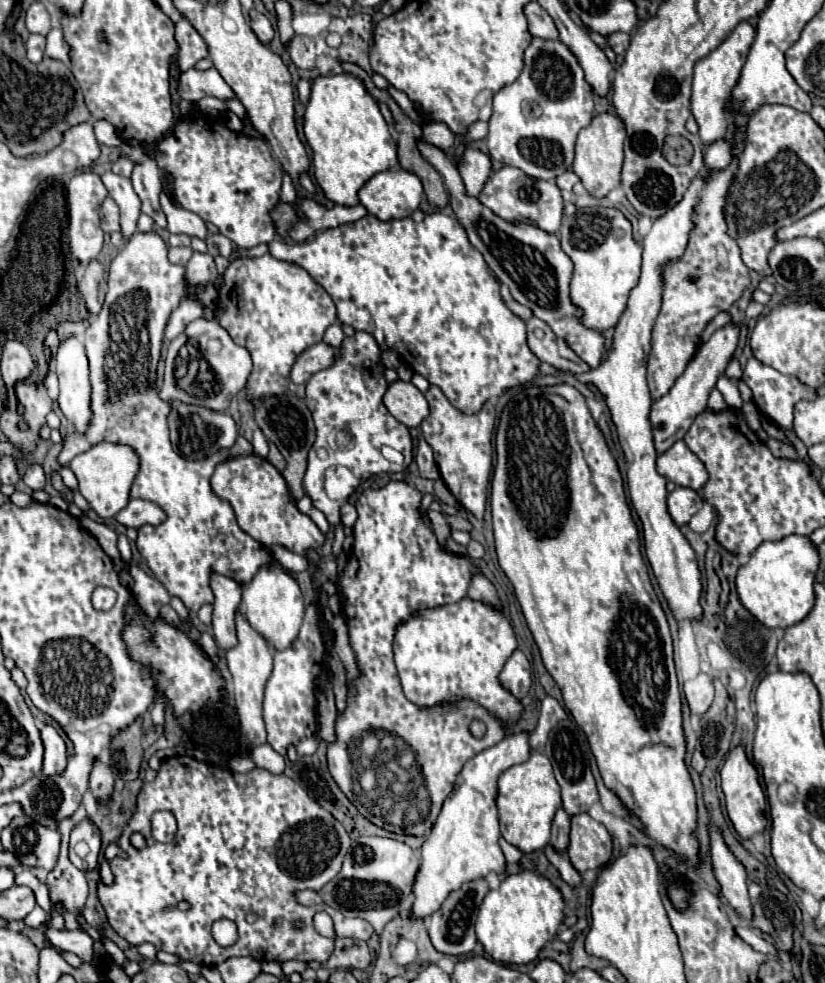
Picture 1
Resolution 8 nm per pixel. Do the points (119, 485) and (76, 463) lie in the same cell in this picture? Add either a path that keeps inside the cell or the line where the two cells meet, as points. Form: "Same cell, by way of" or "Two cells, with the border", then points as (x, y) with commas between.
Same cell, by way of (97, 474)

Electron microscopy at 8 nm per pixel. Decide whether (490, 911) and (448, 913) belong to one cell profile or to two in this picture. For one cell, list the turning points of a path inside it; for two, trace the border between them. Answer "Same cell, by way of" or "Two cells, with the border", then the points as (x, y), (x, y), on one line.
Two cells, with the border (479, 946), (475, 930), (475, 924), (478, 918), (478, 913), (481, 904), (483, 903), (483, 900), (485, 899), (487, 892), (489, 892), (490, 890)

